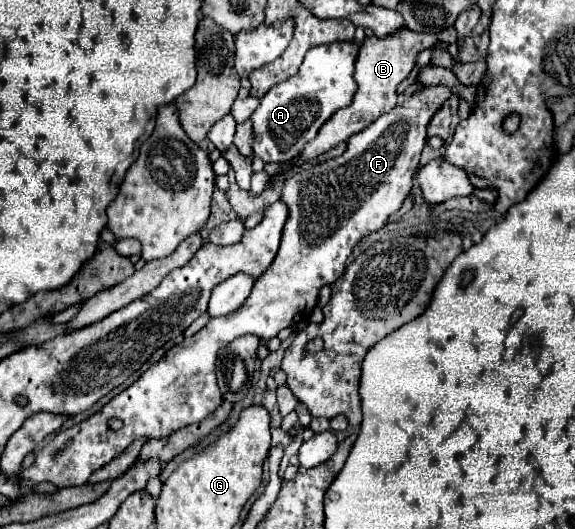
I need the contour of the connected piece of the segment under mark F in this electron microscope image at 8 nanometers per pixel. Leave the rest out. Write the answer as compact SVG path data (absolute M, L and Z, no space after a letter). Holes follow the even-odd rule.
M446 85L422 87L408 101L378 117L368 129L352 135L340 157L288 175L280 195L288 207L280 249L274 263L256 279L248 299L234 313L212 317L196 335L188 337L188 343L172 347L136 383L108 401L90 419L60 431L36 453L34 463L20 473L24 489L40 481L62 481L62 487L84 485L96 469L110 463L136 439L144 435L150 439L166 437L210 415L222 403L214 373L222 343L230 343L246 333L272 339L278 331L308 319L316 307L318 291L324 285L332 285L344 273L352 247L364 235L378 231L402 207L412 189L412 175L420 163L428 123L450 95L452 91ZM112 417L124 423L120 431L108 427Z

